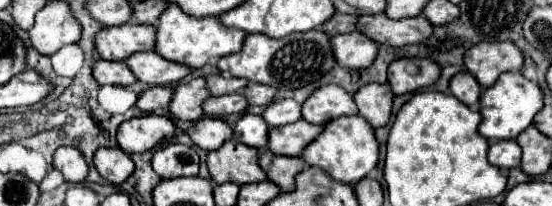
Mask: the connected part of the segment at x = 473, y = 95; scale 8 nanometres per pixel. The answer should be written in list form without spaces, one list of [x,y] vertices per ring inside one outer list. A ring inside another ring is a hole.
[[[456,73],[450,79],[450,91],[468,107],[476,107],[480,97],[480,83],[470,73]]]

